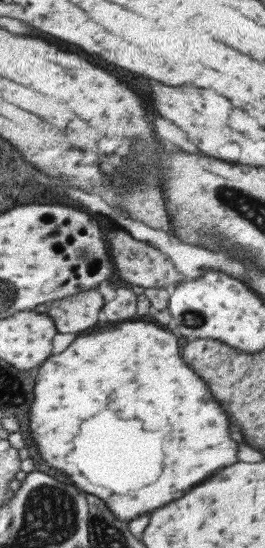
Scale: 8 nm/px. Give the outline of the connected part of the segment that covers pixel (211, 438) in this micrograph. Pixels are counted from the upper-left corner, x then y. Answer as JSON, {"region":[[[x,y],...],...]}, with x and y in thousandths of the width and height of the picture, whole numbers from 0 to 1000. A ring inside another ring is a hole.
{"region":[[[498,586],[498,589],[475,589],[475,593],[438,589],[438,593],[392,597],[392,604],[355,604],[355,608],[317,611],[317,615],[279,619],[234,644],[181,651],[143,670],[125,717],[128,728],[113,739],[106,779],[121,803],[136,805],[136,812],[143,812],[140,823],[151,836],[177,845],[177,850],[196,852],[196,861],[200,856],[234,861],[294,892],[385,911],[438,947],[491,951],[521,940],[566,936],[566,932],[581,932],[581,929],[596,929],[596,925],[611,925],[611,922],[626,922],[626,918],[694,903],[694,900],[664,900],[664,896],[709,896],[732,885],[762,881],[800,863],[815,863],[815,856],[838,856],[838,852],[891,845],[898,812],[875,801],[868,768],[860,768],[845,746],[808,732],[808,724],[792,721],[792,714],[762,699],[762,692],[717,670],[702,670],[687,662],[672,619],[649,608],[604,600],[574,589],[536,589],[536,586]]]}

